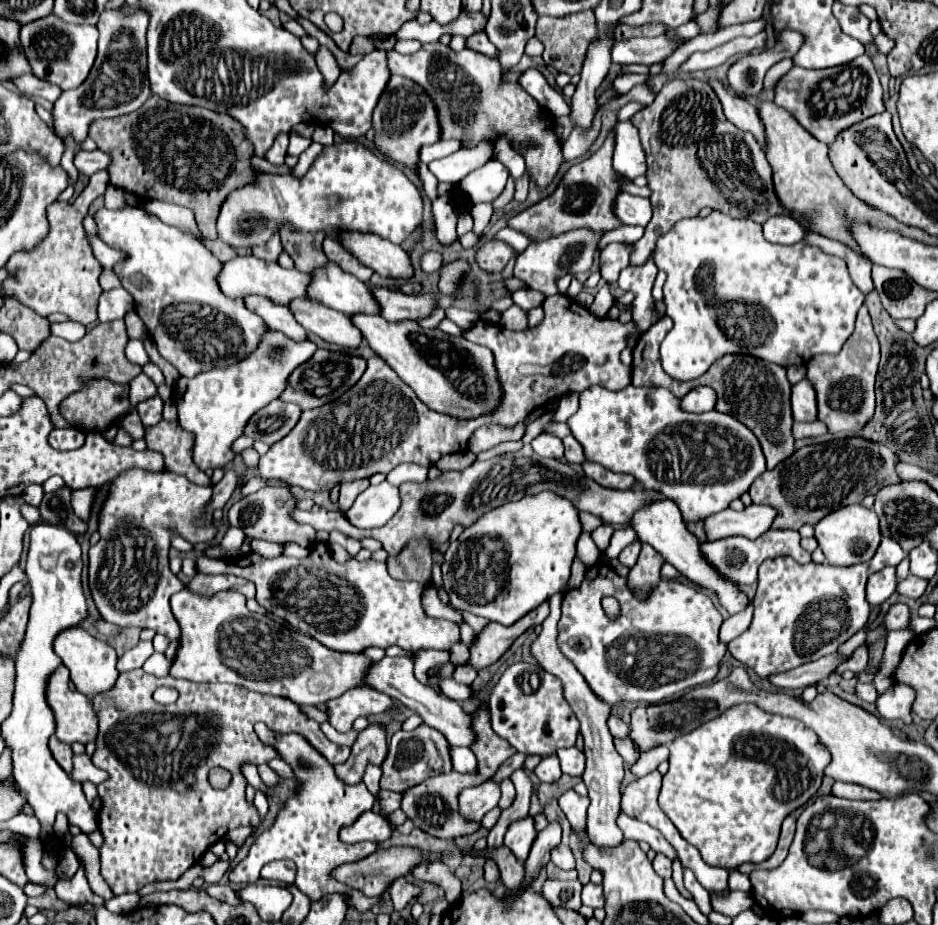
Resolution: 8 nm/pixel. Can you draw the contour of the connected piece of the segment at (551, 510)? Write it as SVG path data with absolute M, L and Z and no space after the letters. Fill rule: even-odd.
M554 492L524 496L518 502L508 502L488 510L488 514L482 514L472 526L468 526L458 540L450 542L448 550L444 552L442 586L450 596L450 606L506 626L518 622L530 610L546 602L552 594L564 590L570 578L570 566L576 556L576 540L580 532L582 526L578 520L578 510L570 500L556 496Z

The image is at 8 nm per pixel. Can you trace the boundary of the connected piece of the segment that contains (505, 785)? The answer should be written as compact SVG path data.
M508 778L502 780L502 798L500 798L498 806L504 810L504 808L508 808L514 802L514 798L516 798L516 790L514 790L512 780L508 780Z

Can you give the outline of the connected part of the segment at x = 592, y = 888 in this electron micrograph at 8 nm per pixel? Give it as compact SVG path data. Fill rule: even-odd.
M586 884L582 890L582 904L590 908L604 908L604 896L602 896L602 886L596 884Z

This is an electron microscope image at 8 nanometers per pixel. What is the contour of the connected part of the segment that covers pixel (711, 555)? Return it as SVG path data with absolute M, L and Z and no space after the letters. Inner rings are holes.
M774 528L756 540L748 540L744 536L732 536L732 538L722 538L720 546L718 542L708 540L702 544L702 554L704 558L708 558L708 562L712 562L712 566L716 566L716 570L720 570L720 574L732 578L732 582L736 582L738 586L754 584L758 580L758 566L766 558L776 558L784 554L784 556L792 556L800 564L810 562L810 552L806 552L800 546L800 534L796 530L774 530Z

